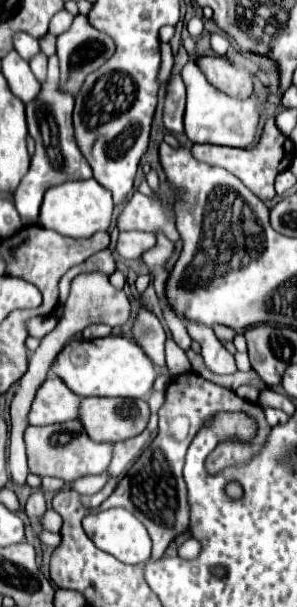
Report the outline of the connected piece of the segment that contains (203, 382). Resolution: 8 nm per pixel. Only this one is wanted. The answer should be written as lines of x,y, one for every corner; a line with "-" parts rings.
184,373
180,377
174,377
172,383
166,389
166,401
160,409
160,429
150,447
142,451
142,455
136,459
136,463
128,469
124,479
118,483
114,493
98,507
98,509
110,509
110,507
126,507
132,511
142,525
150,531
152,539
152,553
154,559
160,559
170,545
174,537
178,537
182,531
188,529
188,499
186,499
186,483
182,479
182,467
184,467
184,455
188,451
188,445
196,437
196,433
212,421
222,411
242,411
248,417
252,417
258,425
258,431
252,441
222,441
218,445
218,457
222,457
220,469
230,465
240,465
252,455
256,455
266,441
266,435
270,431
270,425
264,421
264,413
256,403
240,399
234,391
220,387
208,379
204,379
198,373

